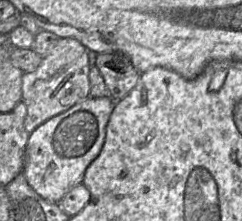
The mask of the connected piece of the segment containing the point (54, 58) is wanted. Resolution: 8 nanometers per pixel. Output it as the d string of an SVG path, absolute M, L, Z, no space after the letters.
M60 38L36 71L23 74L22 101L27 108L24 126L28 133L90 96L90 68L87 48L74 38Z

